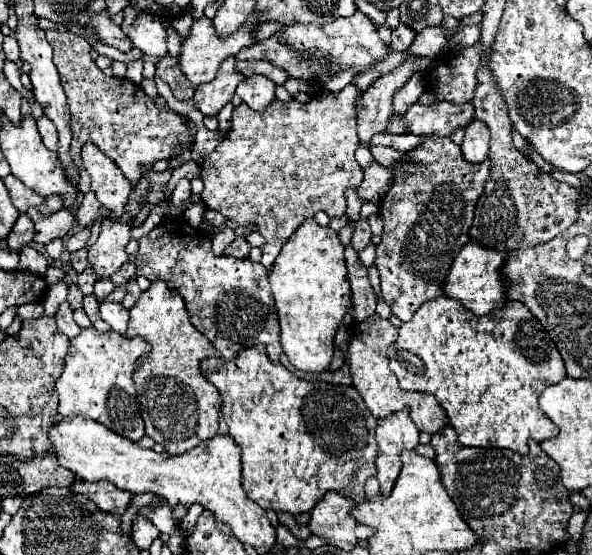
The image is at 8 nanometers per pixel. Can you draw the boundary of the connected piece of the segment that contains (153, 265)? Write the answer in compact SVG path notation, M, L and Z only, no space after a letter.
M164 216L152 232L138 240L138 244L140 250L136 254L136 274L148 278L150 282L162 280L170 286L170 290L182 294L186 310L190 314L190 322L214 344L214 348L222 354L224 360L232 360L244 348L264 344L268 358L272 362L278 362L282 354L280 324L268 284L268 270L260 262L252 262L250 258L238 260L234 256L214 256L208 234L190 226L184 218L174 216Z

